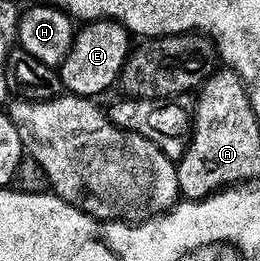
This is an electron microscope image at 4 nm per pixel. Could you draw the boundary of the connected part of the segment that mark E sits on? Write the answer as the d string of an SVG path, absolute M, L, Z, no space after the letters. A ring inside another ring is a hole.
M101 19L80 24L75 30L71 50L57 66L62 88L76 97L98 98L98 93L105 92L110 85L114 86L118 82L119 73L123 70L127 54L132 48L132 34L128 33L127 28L119 21Z

